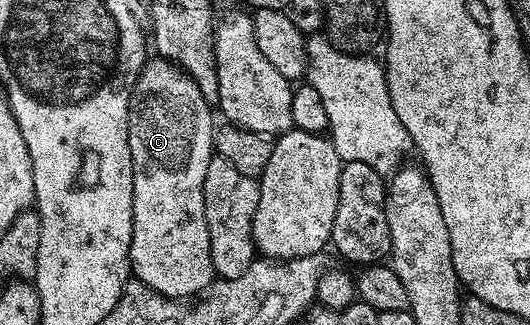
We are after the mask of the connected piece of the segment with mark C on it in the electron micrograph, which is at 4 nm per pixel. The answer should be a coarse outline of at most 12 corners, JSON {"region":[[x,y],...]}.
{"region":[[147,60],[130,93],[130,268],[165,297],[216,280],[216,120]]}

